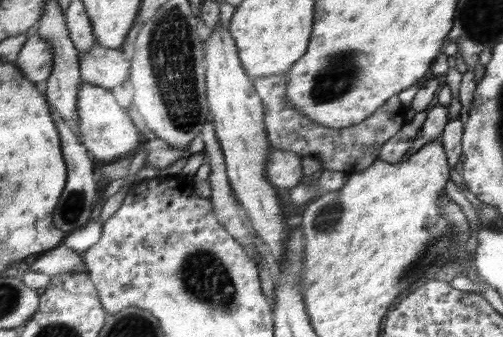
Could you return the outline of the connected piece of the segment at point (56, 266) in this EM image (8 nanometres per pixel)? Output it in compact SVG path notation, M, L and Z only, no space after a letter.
M61 244L39 255L31 269L52 276L76 269L85 270L86 267L83 256L79 252Z

